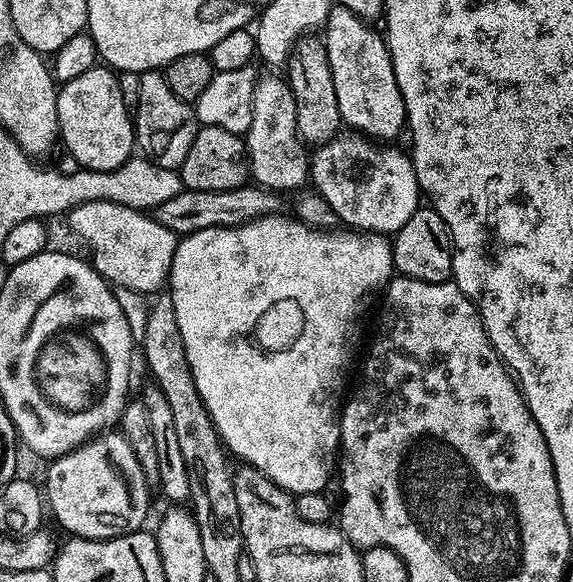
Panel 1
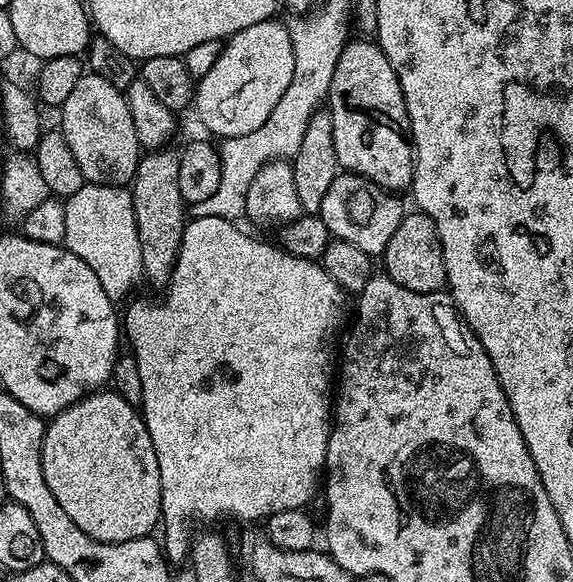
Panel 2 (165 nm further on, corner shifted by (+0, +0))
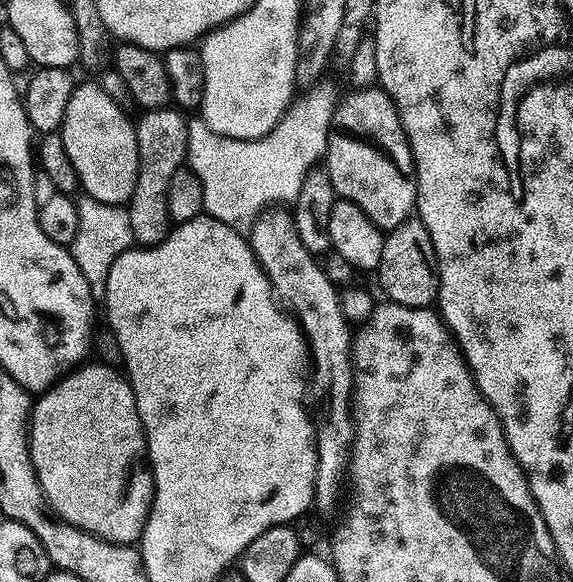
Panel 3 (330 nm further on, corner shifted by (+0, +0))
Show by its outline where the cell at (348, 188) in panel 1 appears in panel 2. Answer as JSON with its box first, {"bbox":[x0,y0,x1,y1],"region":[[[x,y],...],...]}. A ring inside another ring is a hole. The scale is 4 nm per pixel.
{"bbox":[318,171,406,258],"region":[[[341,171],[334,182],[330,182],[330,190],[326,190],[326,198],[322,198],[318,215],[326,222],[329,237],[350,242],[350,246],[358,246],[358,250],[376,258],[383,253],[386,242],[390,242],[394,230],[398,230],[406,215],[400,199],[399,195],[379,188],[373,180],[367,180],[357,172]]]}

